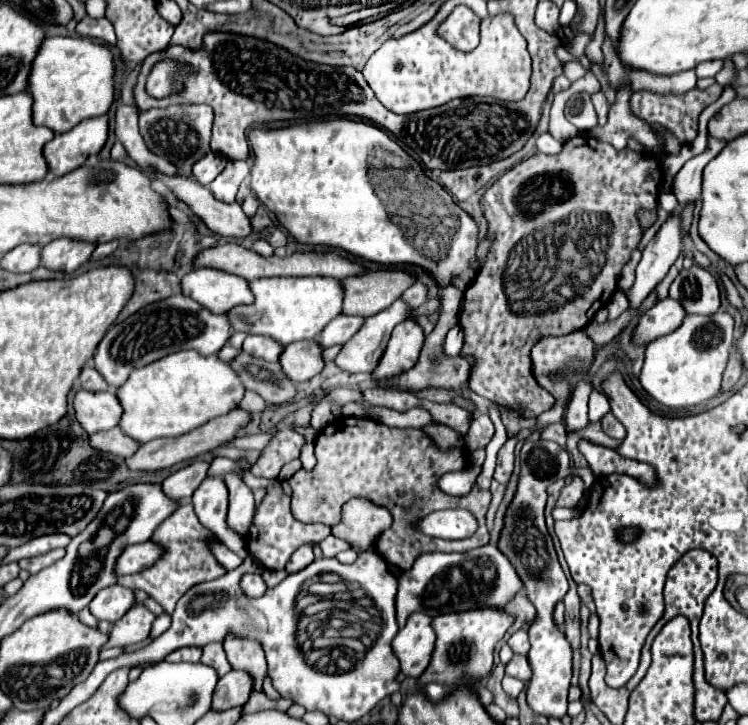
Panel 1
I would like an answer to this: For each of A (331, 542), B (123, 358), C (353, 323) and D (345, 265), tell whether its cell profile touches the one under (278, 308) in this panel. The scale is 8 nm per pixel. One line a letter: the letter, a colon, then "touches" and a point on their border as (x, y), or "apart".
A: apart
B: touches (228, 322)
C: touches (326, 325)
D: touches (295, 276)

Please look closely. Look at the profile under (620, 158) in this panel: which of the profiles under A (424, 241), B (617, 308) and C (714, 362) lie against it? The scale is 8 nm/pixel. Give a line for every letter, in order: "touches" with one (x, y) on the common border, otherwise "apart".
A: touches (471, 282)
B: touches (610, 297)
C: apart

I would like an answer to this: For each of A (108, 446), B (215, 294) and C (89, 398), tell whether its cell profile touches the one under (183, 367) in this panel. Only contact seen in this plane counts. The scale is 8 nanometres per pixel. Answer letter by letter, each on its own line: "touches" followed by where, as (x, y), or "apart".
A: touches (128, 435)
B: apart
C: touches (120, 406)

